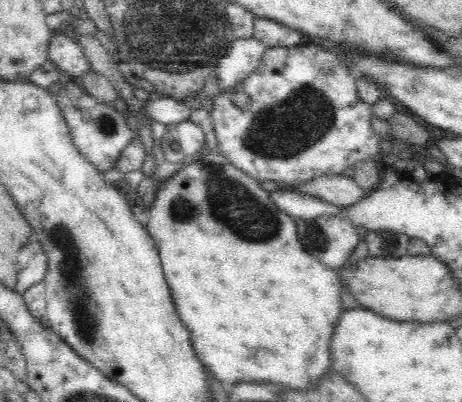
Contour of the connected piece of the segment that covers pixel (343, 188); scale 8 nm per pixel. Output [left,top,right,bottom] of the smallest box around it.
[296,174,366,206]

